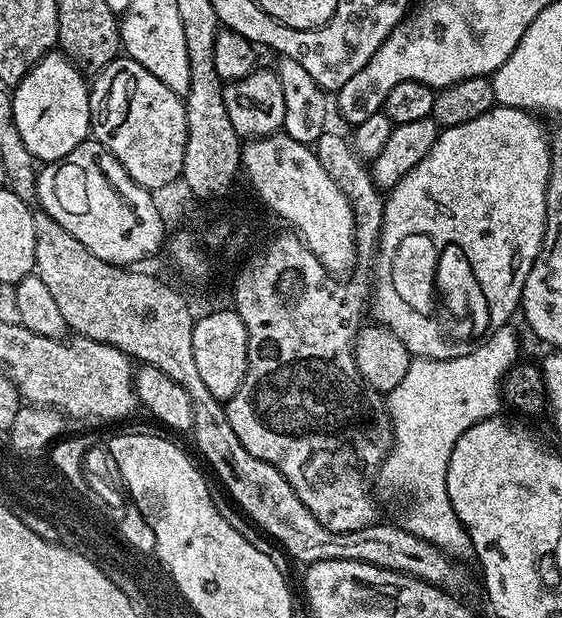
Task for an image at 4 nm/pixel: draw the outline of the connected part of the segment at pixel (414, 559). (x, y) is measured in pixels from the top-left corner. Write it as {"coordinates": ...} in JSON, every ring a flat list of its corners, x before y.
{"coordinates":[[41,211,35,212,34,226,36,227,36,255,34,256,34,273,44,281,50,294,56,299,56,304,60,307,60,312,64,315,66,320,67,330,73,331,75,334,87,337,93,341,99,341,105,345,116,347,121,353,126,353,135,362,151,365,160,371,164,371,164,375,168,375,168,379,172,379,172,383,180,383,180,387,184,387,184,391,188,391,188,399,192,403,192,423,190,429,194,433,194,445,202,452,204,460,210,464,210,469,214,472,213,476,221,481,226,492,229,493,230,498,238,504,239,510,245,513,247,517,251,517,260,528,263,529,270,536,271,539,281,545,282,550,285,551,287,558,302,561,303,566,311,565,317,561,324,559,348,559,349,561,359,561,360,563,368,563,376,567,384,567,388,571,396,571,403,573,409,577,415,577,421,581,432,583,441,589,447,589,449,593,455,595,466,595,470,589,470,573,458,561,453,561,448,554,442,549,437,549,430,541,425,541,425,536,408,531,401,524,398,525,382,525,383,523,375,523,357,529,356,531,344,531,337,533,336,531,328,531,328,527,324,527,324,523,320,523,320,519,316,519,316,515,312,515,312,511,308,511,308,507,304,507,304,503,296,495,296,491,288,483,288,479,284,479,284,475,276,467,272,467,272,463,264,463,264,459,256,459,256,455,252,455,252,451,248,451,248,447,244,447,244,443,240,443,240,439,236,439,236,431,232,431,232,423,228,423,228,415,226,414,226,407,223,402,216,399,216,395,212,395,212,391,208,391,208,383,204,383,204,379,200,379,200,371,196,368,196,354,192,352,192,331,194,330,194,323,196,320,196,313,190,310,190,305,186,302,186,297,182,293,177,293,172,286,166,281,154,281,154,277,150,273,137,273,139,270,134,267,126,268,120,265,113,265,112,263,104,263,104,259,96,259,96,255,92,255,92,251,88,251,88,247,84,247,84,243,80,243,80,239,72,239,72,235,68,235,68,231,64,231,64,227,60,227,60,223,56,223,56,219,52,219,48,214]]}

